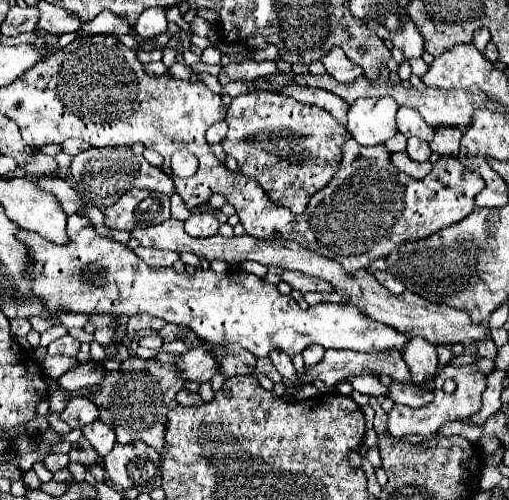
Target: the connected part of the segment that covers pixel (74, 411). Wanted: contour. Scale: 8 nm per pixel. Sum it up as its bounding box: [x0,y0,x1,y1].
[61,395,99,429]

